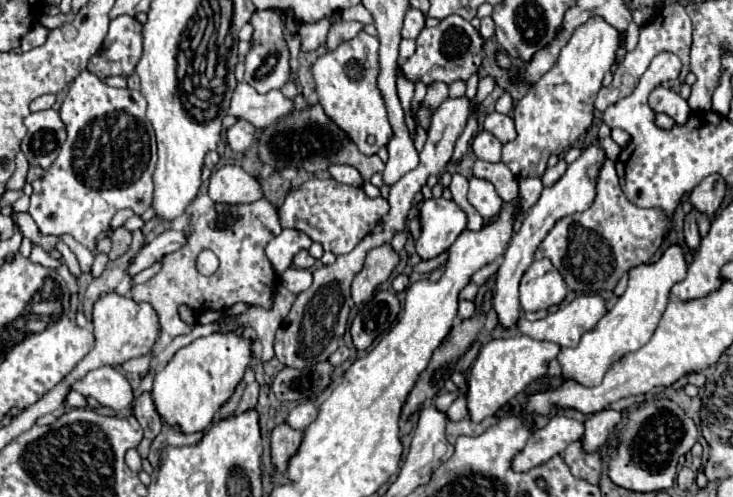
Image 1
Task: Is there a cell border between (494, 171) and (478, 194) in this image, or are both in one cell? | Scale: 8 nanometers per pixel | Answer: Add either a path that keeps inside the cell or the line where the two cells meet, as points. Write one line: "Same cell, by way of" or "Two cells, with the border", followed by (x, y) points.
Two cells, with the border (473, 175), (477, 176), (478, 178), (485, 178), (486, 180), (492, 182), (492, 184), (495, 186), (496, 192), (498, 192), (504, 204)

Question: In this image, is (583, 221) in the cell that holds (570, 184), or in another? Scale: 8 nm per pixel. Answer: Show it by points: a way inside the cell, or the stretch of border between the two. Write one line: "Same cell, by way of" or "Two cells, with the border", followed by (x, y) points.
Two cells, with the border (535, 259), (535, 253), (540, 242), (544, 240), (560, 218), (578, 212), (585, 212), (592, 206), (596, 197), (598, 176), (607, 159)

